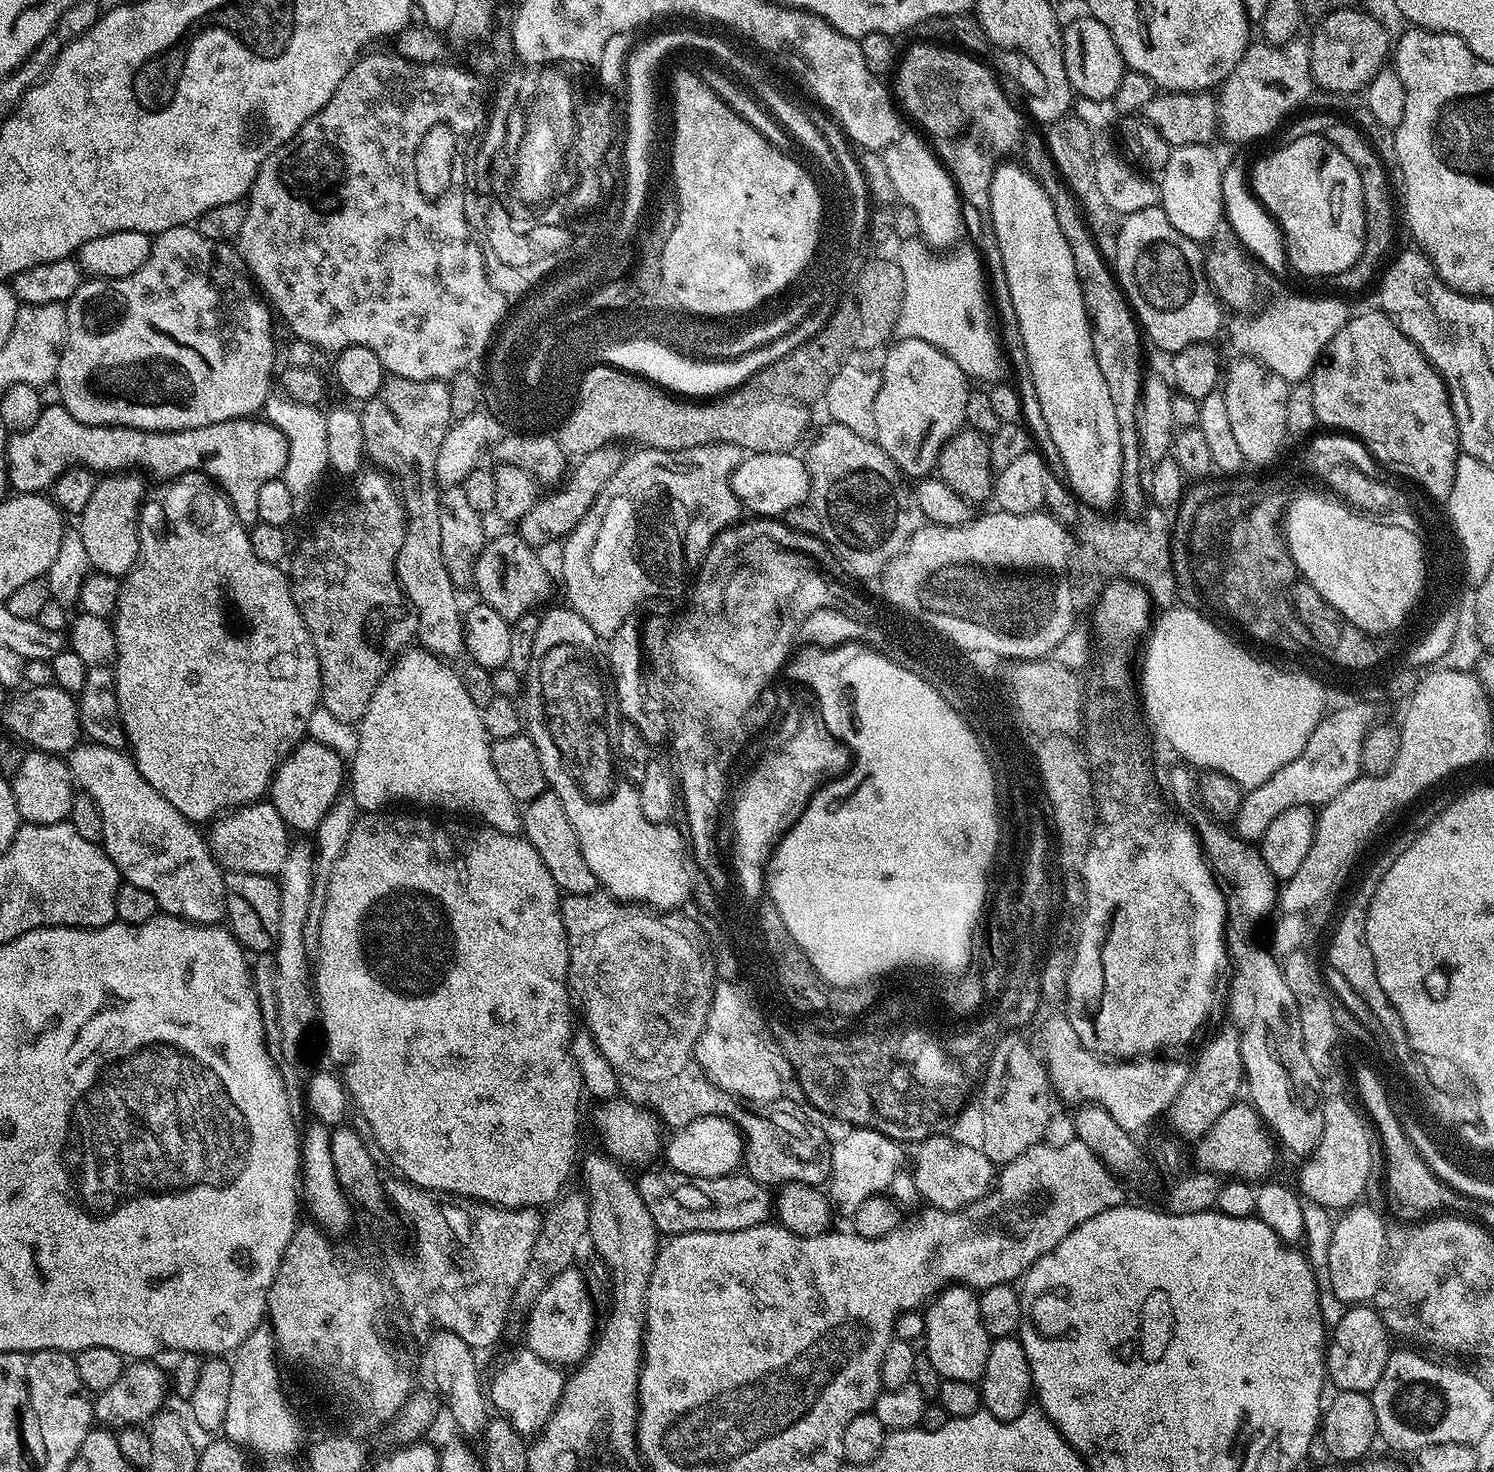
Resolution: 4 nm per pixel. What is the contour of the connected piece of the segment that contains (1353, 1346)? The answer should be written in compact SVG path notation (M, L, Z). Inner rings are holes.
M1352 1306L1335 1321L1326 1345L1326 1376L1342 1392L1371 1393L1386 1370L1390 1351L1390 1333L1384 1318L1372 1306Z

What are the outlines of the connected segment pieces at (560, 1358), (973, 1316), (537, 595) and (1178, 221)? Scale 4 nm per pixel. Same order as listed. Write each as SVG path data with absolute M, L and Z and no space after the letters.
M566 1270L558 1274L538 1294L536 1300L531 1301L527 1309L528 1329L524 1336L528 1339L527 1351L533 1352L548 1364L565 1366L564 1364L579 1365L588 1355L594 1343L594 1328L592 1332L592 1310L587 1300L588 1292L584 1289L581 1278L574 1270Z
M967 1286L945 1287L927 1305L922 1344L928 1347L925 1348L926 1355L943 1379L979 1381L986 1366L989 1343L990 1337L986 1326L982 1326L982 1314L978 1310L978 1296L973 1289Z
M515 531L504 532L487 541L476 559L472 575L474 588L480 591L479 599L488 604L502 618L514 621L522 614L535 609L536 603L548 592L548 572L542 561L536 557L537 549L527 544Z
M1188 144L1173 147L1169 161L1159 173L1159 207L1164 209L1166 218L1186 238L1197 242L1211 241L1216 231L1225 223L1222 180L1224 169L1222 160L1211 152L1207 144Z

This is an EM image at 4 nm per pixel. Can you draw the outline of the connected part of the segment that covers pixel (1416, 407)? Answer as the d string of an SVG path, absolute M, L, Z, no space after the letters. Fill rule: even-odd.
M1383 310L1349 315L1338 334L1324 347L1310 383L1314 390L1314 414L1325 429L1355 437L1365 445L1381 465L1397 464L1412 472L1414 480L1423 480L1436 496L1445 496L1452 487L1453 459L1462 452L1454 410L1448 401L1448 387L1422 350Z

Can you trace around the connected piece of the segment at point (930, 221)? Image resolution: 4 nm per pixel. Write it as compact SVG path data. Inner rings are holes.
M901 135L896 143L883 149L882 157L889 172L891 191L900 195L899 203L903 207L914 210L920 227L919 239L929 249L951 249L951 244L960 236L960 194L956 190L956 183L952 181L952 175L944 169L936 153L919 135L916 136Z

